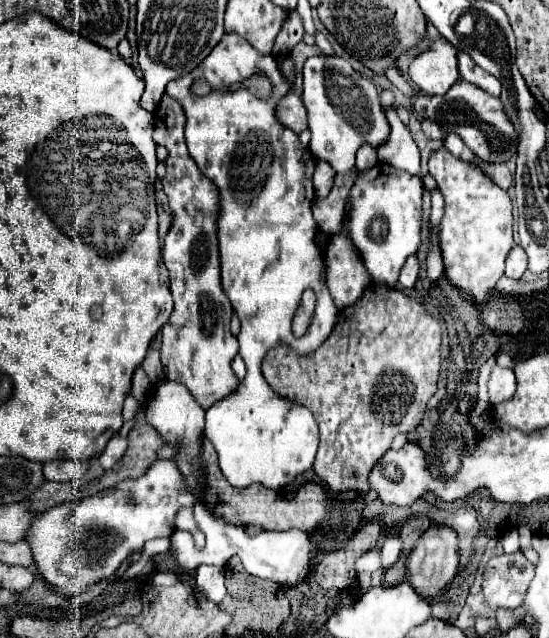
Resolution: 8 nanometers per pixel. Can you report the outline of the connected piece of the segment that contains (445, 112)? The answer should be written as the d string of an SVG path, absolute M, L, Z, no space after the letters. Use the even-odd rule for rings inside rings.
M467 81L455 83L445 95L441 97L429 97L417 93L413 97L417 105L421 105L421 115L425 121L437 123L439 127L445 129L445 133L455 133L459 135L465 145L479 155L487 163L505 163L509 157L515 153L515 133L509 123L509 119L503 113L503 105L499 99L487 95L485 91L477 89L475 85Z

